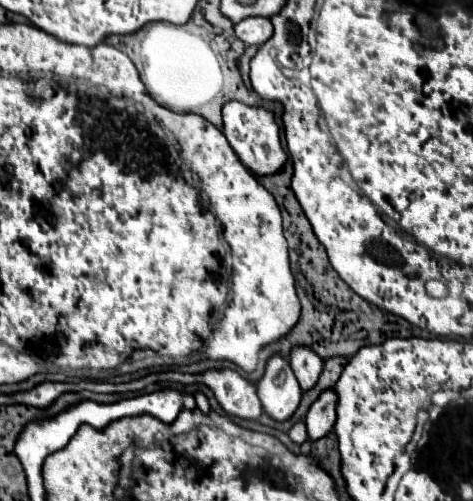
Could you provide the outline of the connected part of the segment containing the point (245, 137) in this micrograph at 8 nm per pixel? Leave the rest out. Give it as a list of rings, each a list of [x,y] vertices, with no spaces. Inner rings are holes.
[[[227,101],[221,109],[223,115],[223,135],[229,141],[231,149],[235,151],[235,155],[239,157],[239,161],[257,177],[265,177],[265,175],[273,175],[279,173],[285,163],[287,163],[287,155],[281,147],[281,139],[279,139],[279,125],[275,121],[275,113],[263,109],[263,107],[253,107],[253,105],[245,105],[241,101]]]

